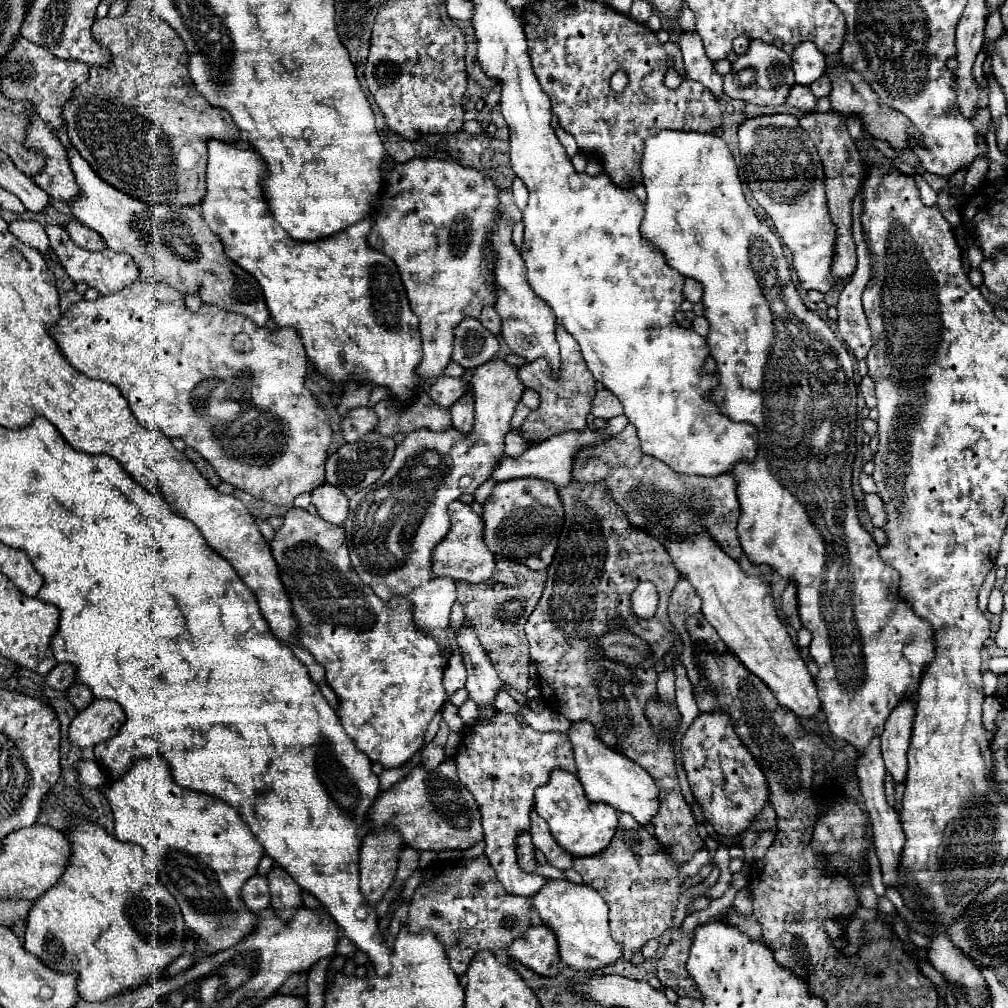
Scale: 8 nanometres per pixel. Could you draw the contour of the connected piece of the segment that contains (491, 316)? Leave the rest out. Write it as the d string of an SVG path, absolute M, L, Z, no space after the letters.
M486 306L486 308L482 310L480 322L482 322L482 326L486 326L494 336L500 334L500 316L498 316L498 312L494 310L494 306Z

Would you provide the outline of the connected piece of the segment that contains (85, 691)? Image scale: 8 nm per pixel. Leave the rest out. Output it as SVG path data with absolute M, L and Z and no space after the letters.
M72 684L72 688L68 690L68 700L78 708L78 710L84 710L92 700L92 690L84 684Z

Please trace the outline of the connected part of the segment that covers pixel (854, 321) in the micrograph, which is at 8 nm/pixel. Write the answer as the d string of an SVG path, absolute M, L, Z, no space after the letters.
M858 194L856 200L854 200L854 226L852 226L852 232L854 232L854 240L856 240L856 252L858 252L858 268L854 272L854 276L850 278L850 282L844 286L844 290L840 292L840 300L838 300L838 332L840 336L844 338L844 342L852 348L854 356L858 360L864 360L868 350L872 348L872 338L870 338L870 328L868 328L868 322L866 322L866 316L864 316L864 310L862 310L862 302L860 302L860 296L866 288L866 284L870 282L870 252L866 248L866 242L864 242L864 236L862 236L862 226L860 226L860 212L862 212L862 196Z

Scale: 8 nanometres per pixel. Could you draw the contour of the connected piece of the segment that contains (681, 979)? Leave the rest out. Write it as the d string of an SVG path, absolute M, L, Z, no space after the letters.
M672 938L664 956L656 964L656 974L658 974L658 980L662 982L662 986L672 988L678 996L690 996L690 998L702 1000L700 990L696 988L696 984L692 982L692 978L686 970L690 942L692 942L692 938Z

